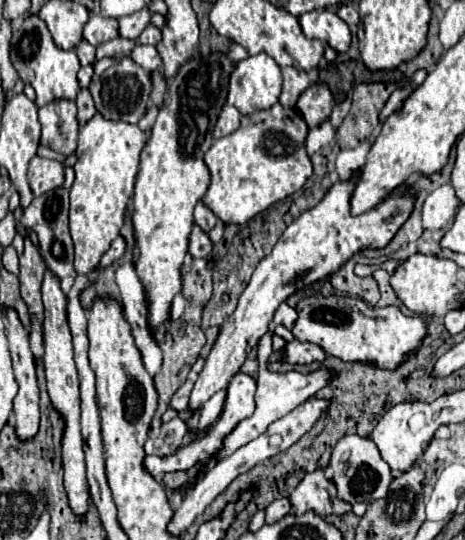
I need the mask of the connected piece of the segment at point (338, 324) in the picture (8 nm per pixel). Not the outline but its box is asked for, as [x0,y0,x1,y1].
[292,295,426,369]

